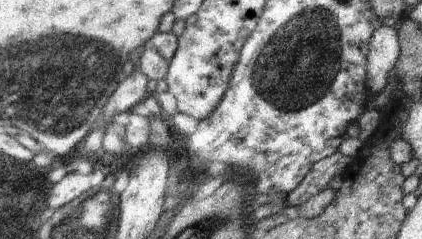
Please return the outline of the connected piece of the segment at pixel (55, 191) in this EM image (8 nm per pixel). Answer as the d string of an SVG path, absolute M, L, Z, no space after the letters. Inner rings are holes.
M98 168L88 175L67 174L51 188L45 206L58 210L70 205L72 201L78 200L82 194L86 194L88 190L96 190L98 185L102 184L104 178Z

